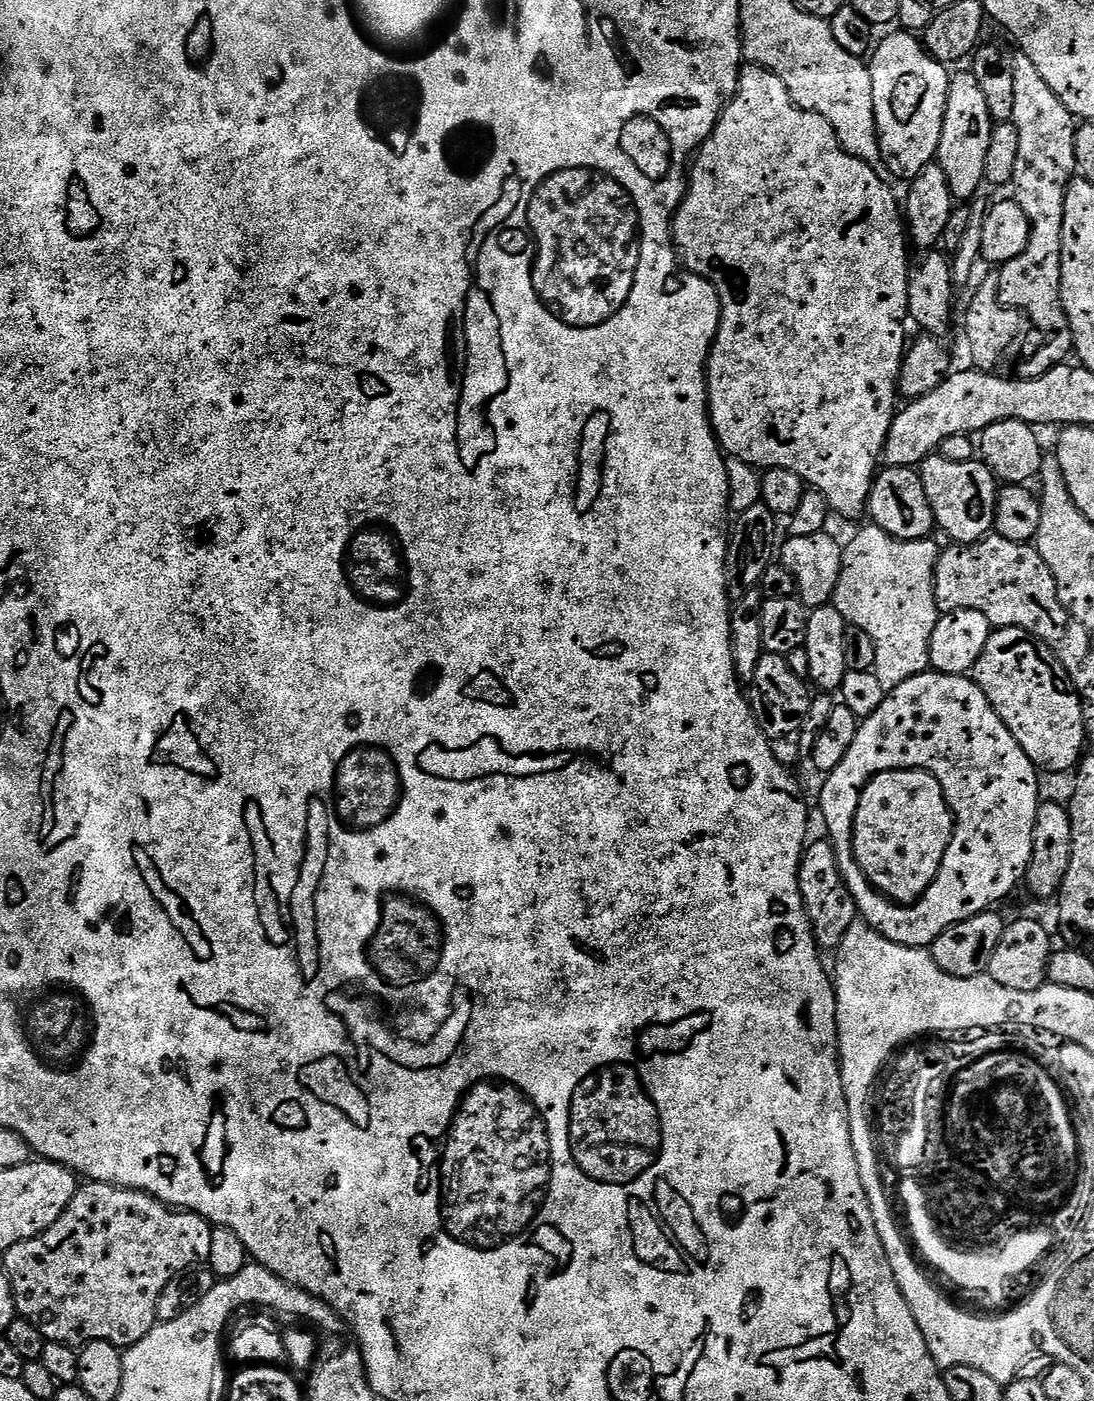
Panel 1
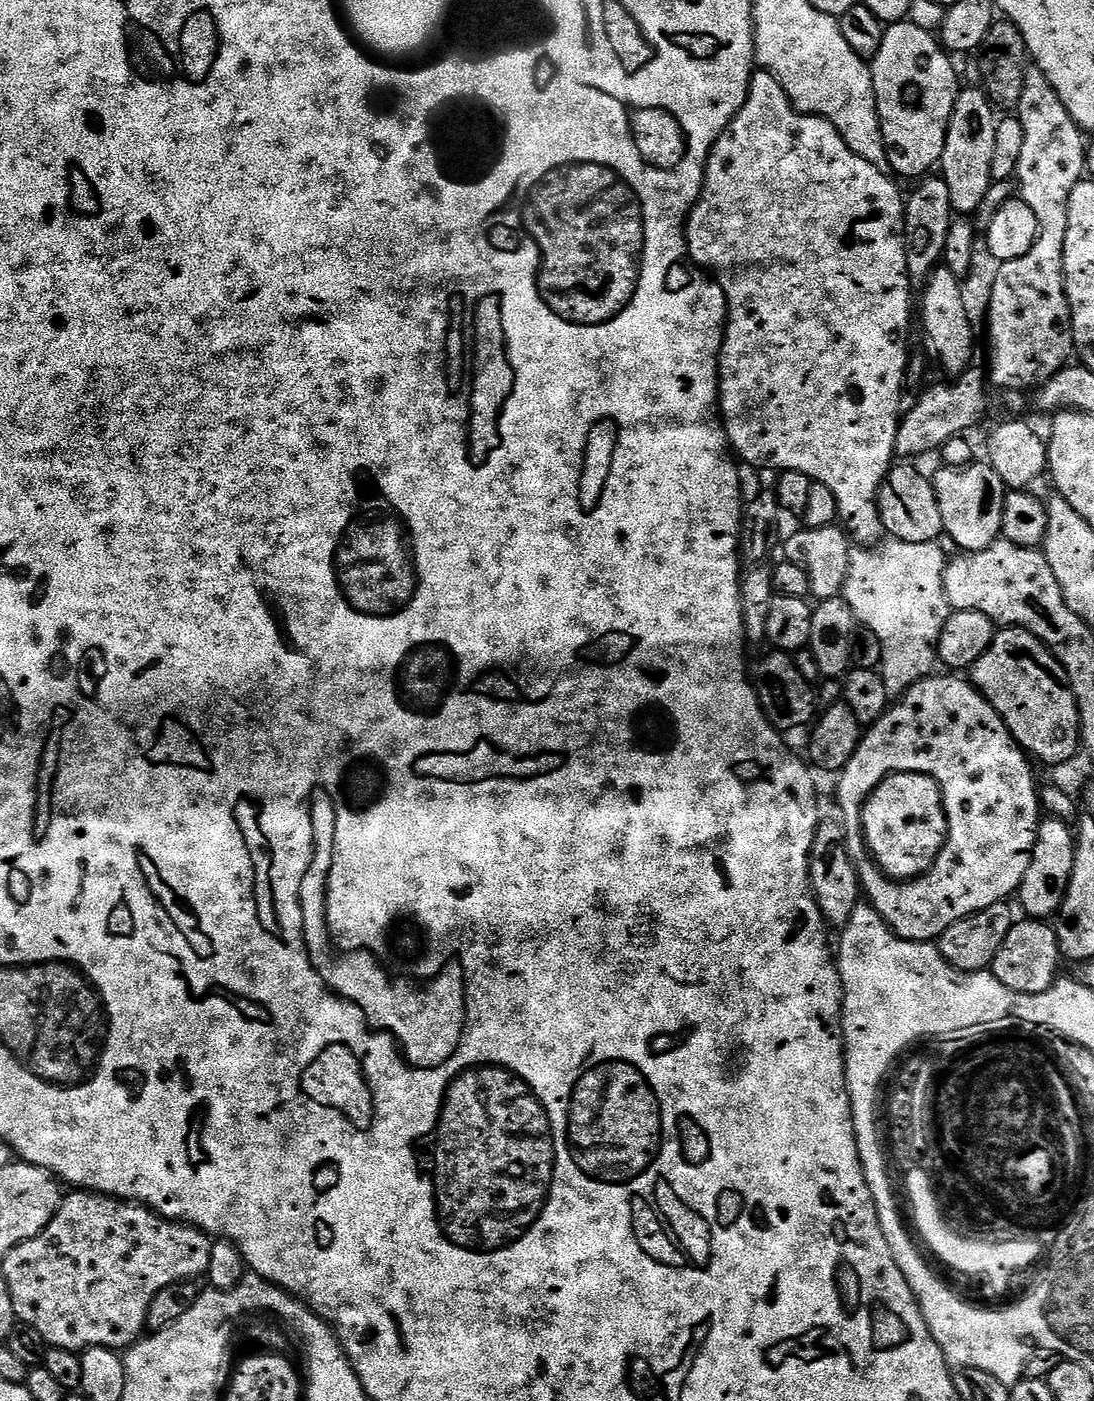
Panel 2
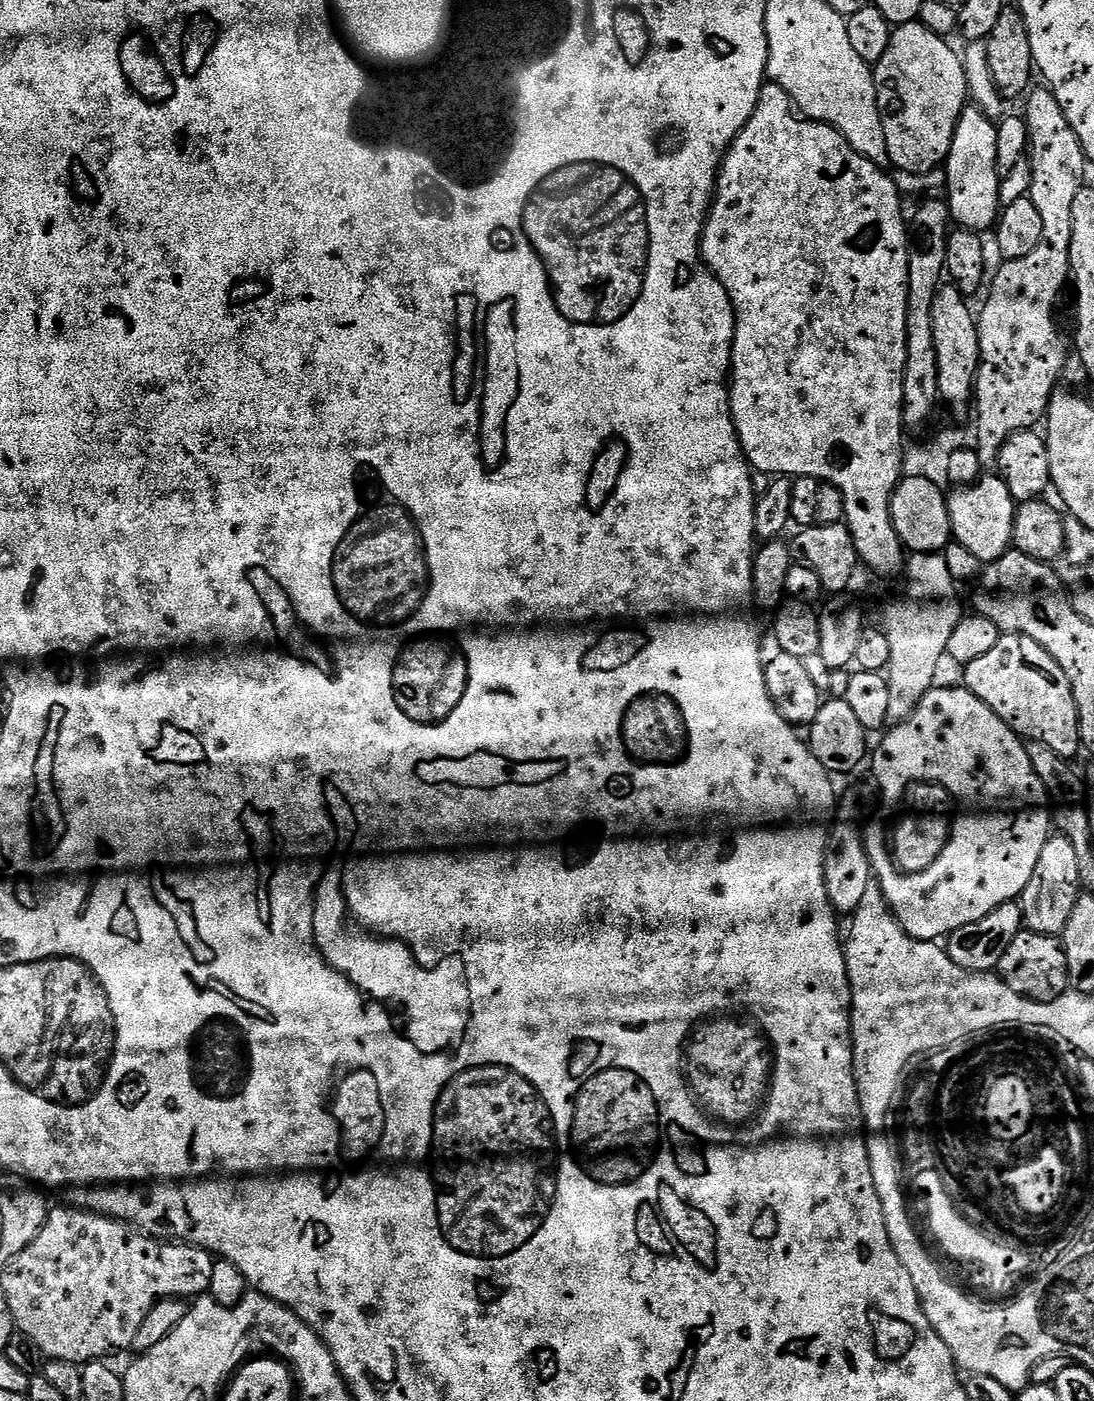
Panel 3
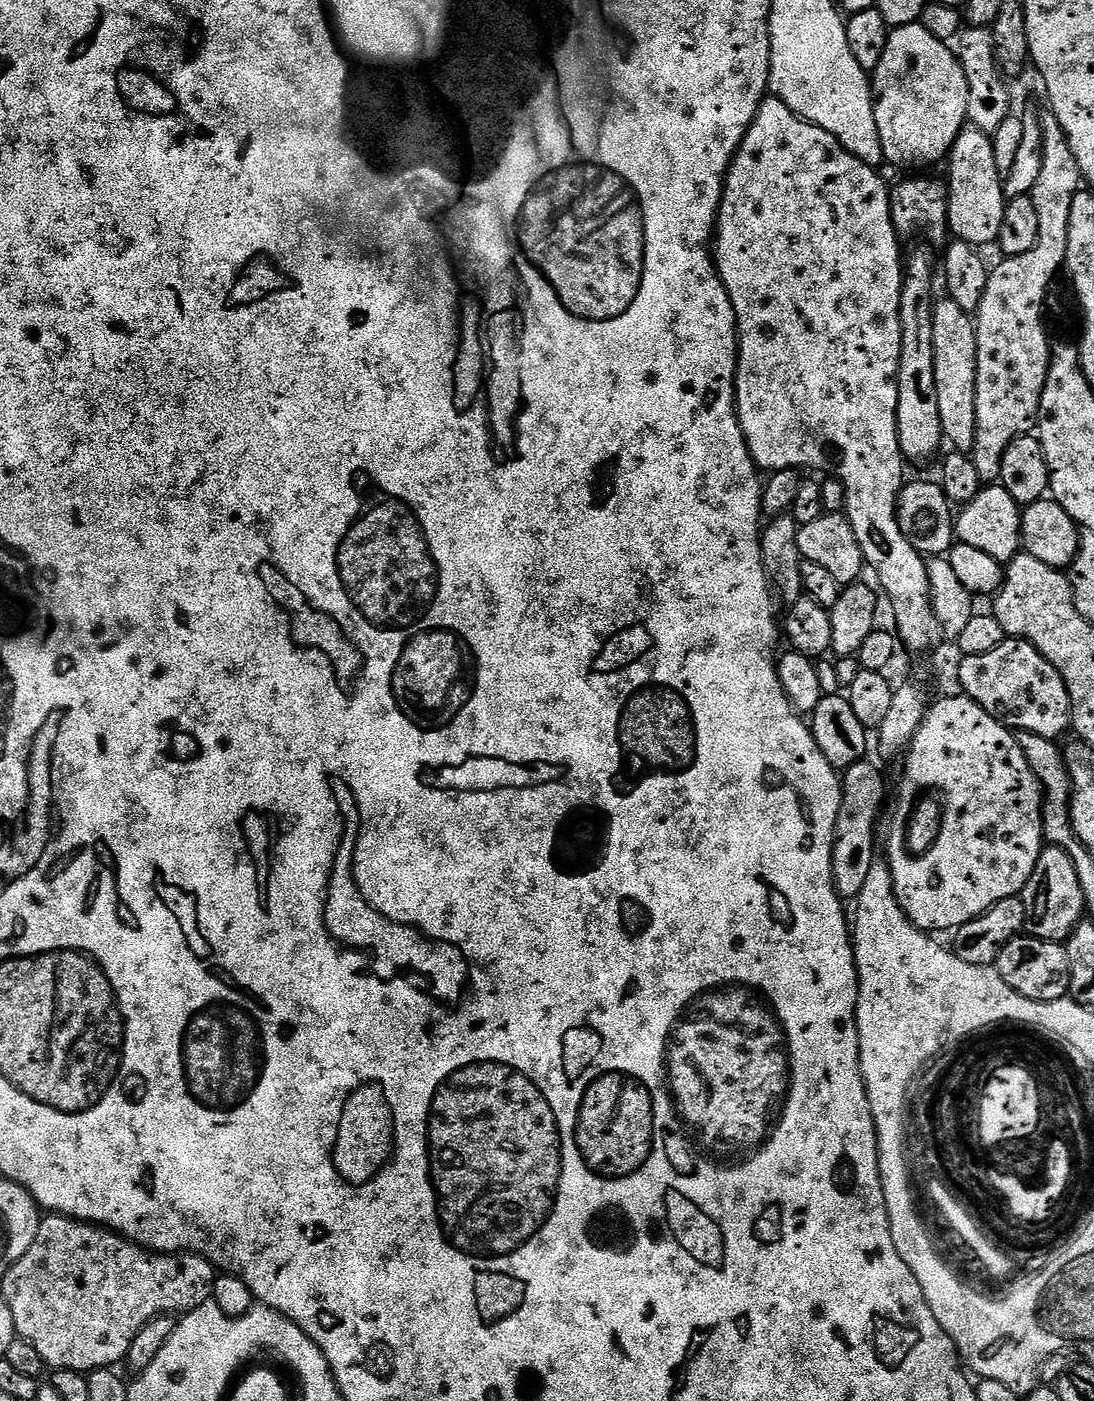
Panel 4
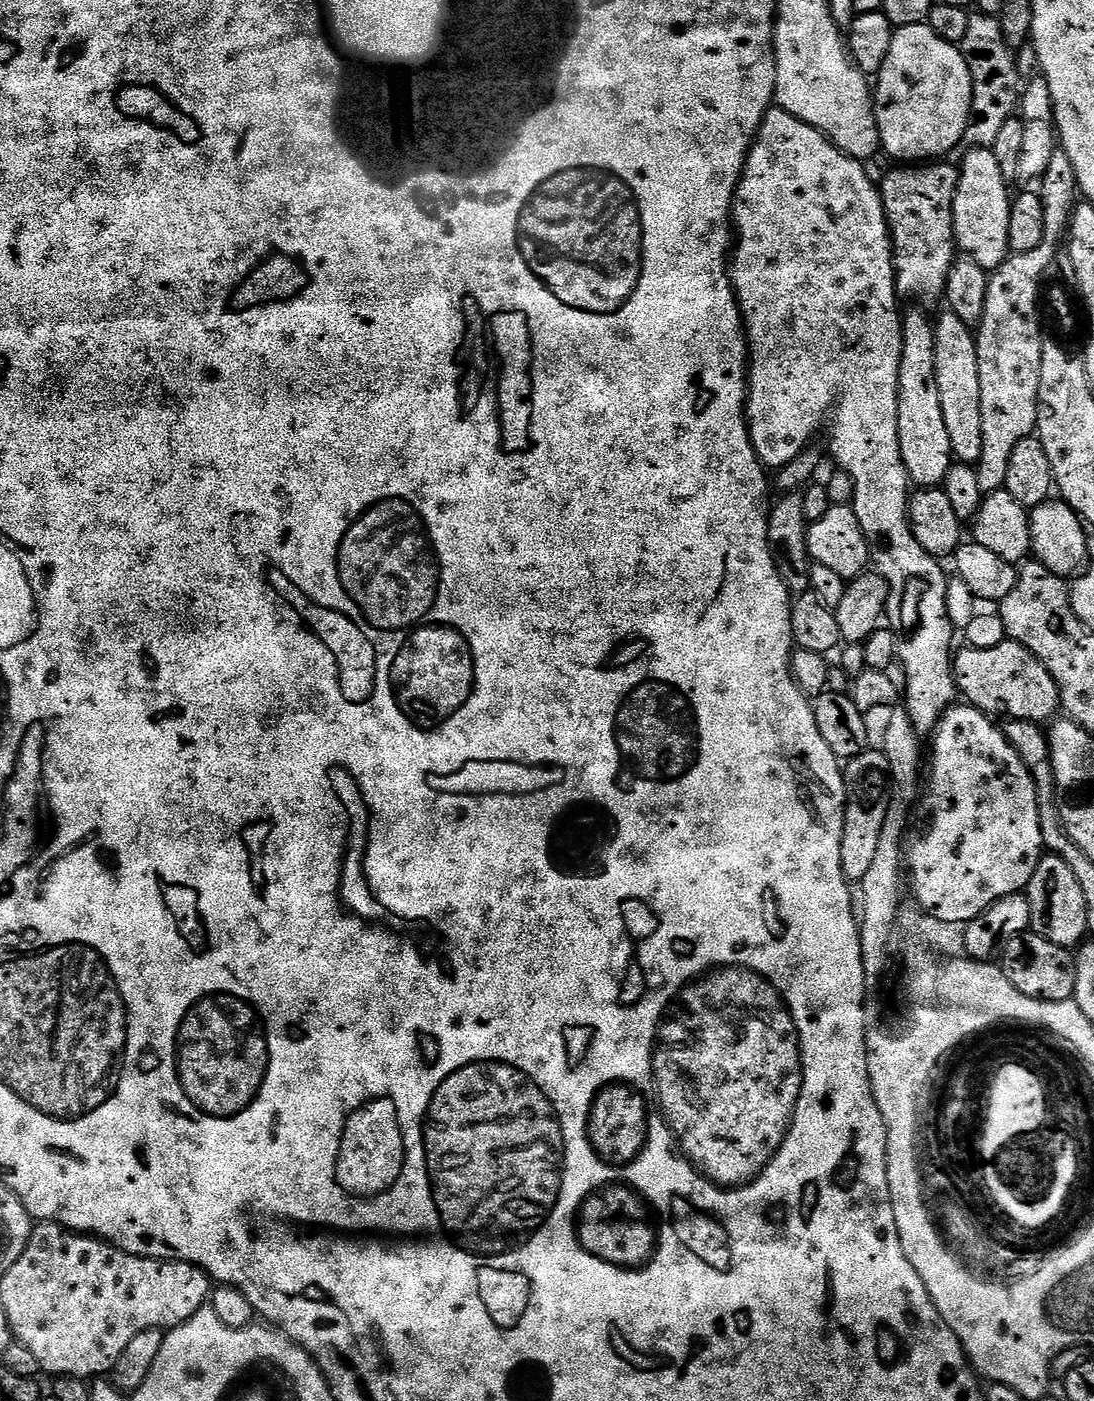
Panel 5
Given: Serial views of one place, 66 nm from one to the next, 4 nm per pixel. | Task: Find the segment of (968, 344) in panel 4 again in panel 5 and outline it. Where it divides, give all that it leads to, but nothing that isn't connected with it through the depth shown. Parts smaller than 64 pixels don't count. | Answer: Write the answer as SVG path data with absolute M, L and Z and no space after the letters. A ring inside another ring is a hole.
M944 310L939 317L935 317L936 326L936 345L934 346L934 366L938 374L938 395L942 401L942 419L946 422L946 430L950 433L950 446L952 447L953 457L961 464L970 464L975 466L980 460L982 454L982 386L978 386L978 354L976 353L976 332L966 323L962 322L962 318L958 318L958 314Z

